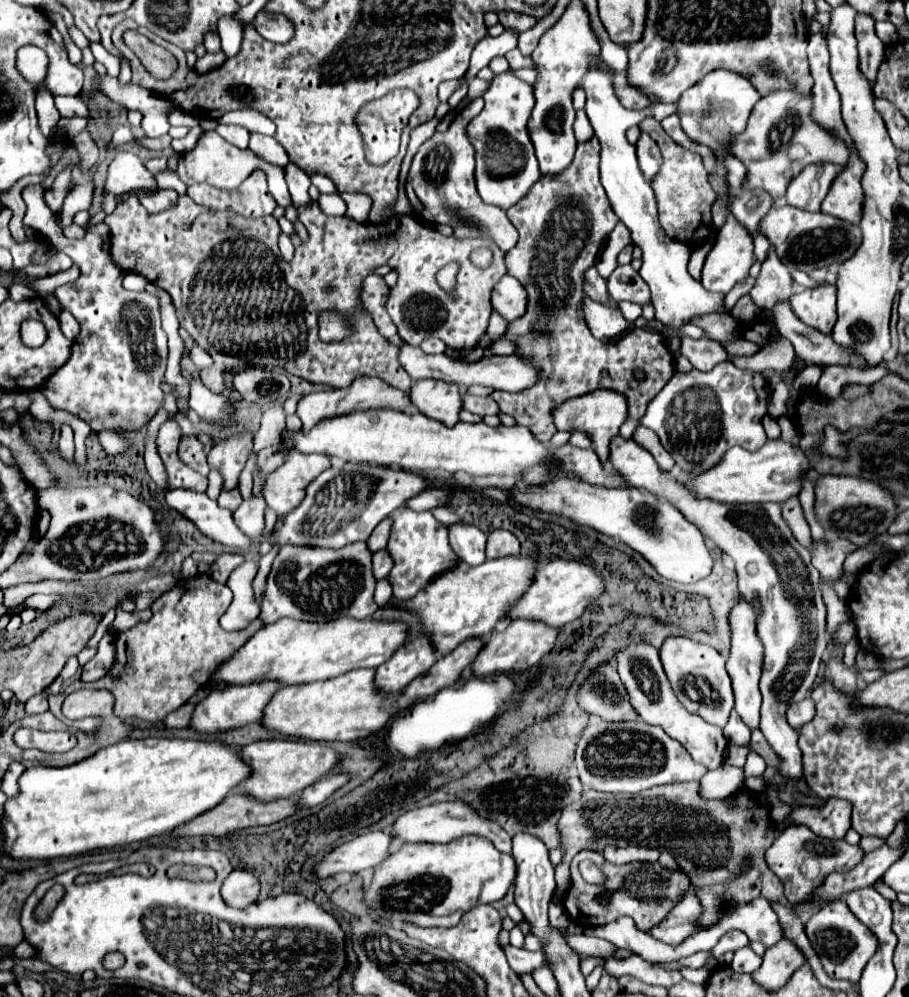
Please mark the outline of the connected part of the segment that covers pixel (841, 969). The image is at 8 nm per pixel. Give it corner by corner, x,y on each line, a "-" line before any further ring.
832,901
820,907
820,911
812,913
806,923
806,935
822,959
822,965
828,975
848,981
858,981
864,965
876,953
878,941
874,933
856,919
856,915
848,909
846,901

